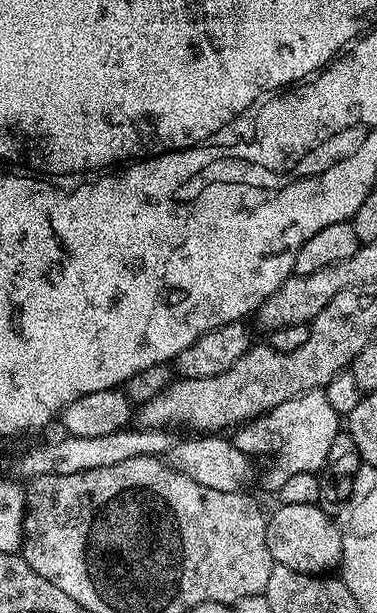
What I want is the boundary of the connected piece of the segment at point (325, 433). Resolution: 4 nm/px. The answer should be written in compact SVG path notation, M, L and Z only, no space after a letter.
M314 389L311 393L304 393L301 397L294 397L277 407L271 412L262 414L246 422L240 428L240 433L233 437L236 447L252 459L258 457L271 457L271 466L267 469L267 485L271 491L277 491L285 479L302 473L319 473L323 468L325 459L329 455L329 446L333 439L341 432L341 415L333 411L326 392L323 389Z

